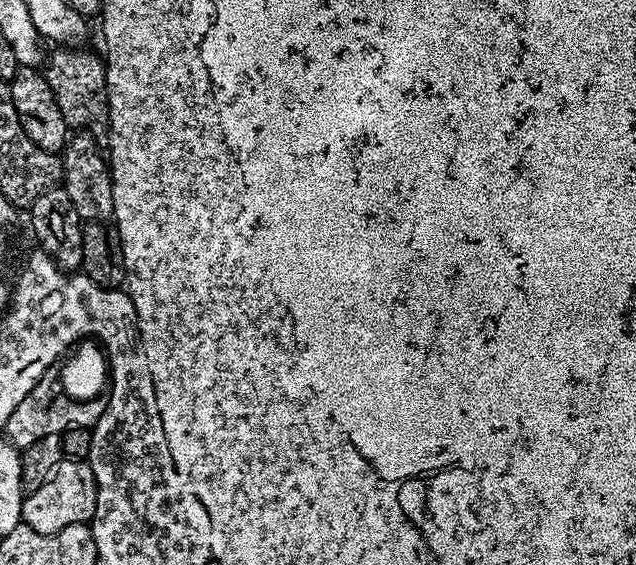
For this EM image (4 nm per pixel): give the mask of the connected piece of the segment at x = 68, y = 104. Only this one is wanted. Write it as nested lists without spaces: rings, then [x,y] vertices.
[[[57,47],[57,51],[46,60],[43,69],[48,85],[54,90],[54,98],[58,102],[58,110],[62,110],[62,118],[69,129],[83,130],[93,134],[107,129],[110,124],[108,111],[108,83],[104,77],[104,61],[92,52],[82,52],[79,47]]]

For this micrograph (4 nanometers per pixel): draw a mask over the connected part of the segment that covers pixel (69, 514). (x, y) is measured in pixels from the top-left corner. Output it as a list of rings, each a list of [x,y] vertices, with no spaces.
[[[83,459],[61,460],[59,466],[47,480],[38,486],[38,490],[27,493],[20,511],[23,523],[30,525],[38,534],[52,536],[66,526],[88,524],[96,513],[96,479],[90,467]]]

